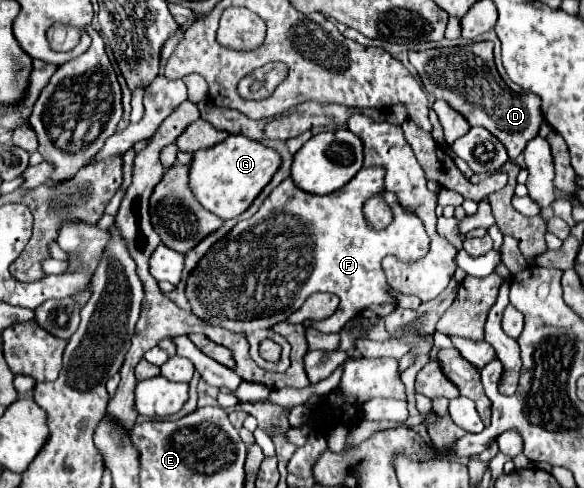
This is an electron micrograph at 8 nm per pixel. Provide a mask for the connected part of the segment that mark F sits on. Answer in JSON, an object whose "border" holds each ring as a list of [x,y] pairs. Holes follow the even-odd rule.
{"border":[[[379,167],[361,168],[357,176],[345,188],[339,188],[337,192],[317,196],[317,194],[307,194],[299,190],[291,178],[285,178],[261,204],[257,214],[253,214],[249,220],[237,222],[225,238],[215,242],[207,254],[201,258],[197,268],[189,274],[185,282],[185,296],[191,304],[193,314],[197,314],[201,320],[207,324],[217,324],[219,328],[227,328],[231,332],[241,332],[251,344],[251,358],[261,366],[263,370],[269,372],[285,372],[290,366],[291,345],[277,332],[271,330],[271,326],[287,320],[291,312],[295,312],[309,294],[313,292],[331,292],[339,296],[339,308],[335,314],[327,320],[313,322],[321,332],[339,332],[349,320],[353,320],[359,312],[363,312],[369,306],[385,306],[391,304],[397,308],[397,300],[389,294],[391,286],[387,284],[381,262],[387,255],[397,256],[399,260],[413,262],[421,260],[429,252],[430,239],[425,231],[420,218],[414,212],[405,210],[397,200],[393,192],[385,192],[383,178],[385,170]],[[381,193],[385,201],[389,203],[393,221],[381,232],[367,228],[361,206],[363,202],[375,194]],[[263,338],[275,340],[282,348],[281,360],[277,364],[265,362],[259,356],[259,342]]]}

